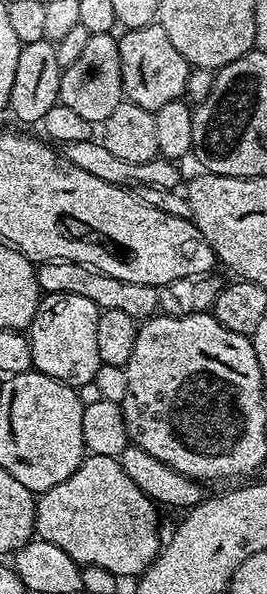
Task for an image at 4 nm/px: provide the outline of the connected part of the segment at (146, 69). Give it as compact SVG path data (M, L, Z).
M156 24L123 30L117 41L123 96L126 101L153 112L157 108L162 108L164 104L180 101L184 97L185 80L189 80L191 66L185 60L185 56L181 56L177 48L173 48L173 40L169 40L163 26Z

